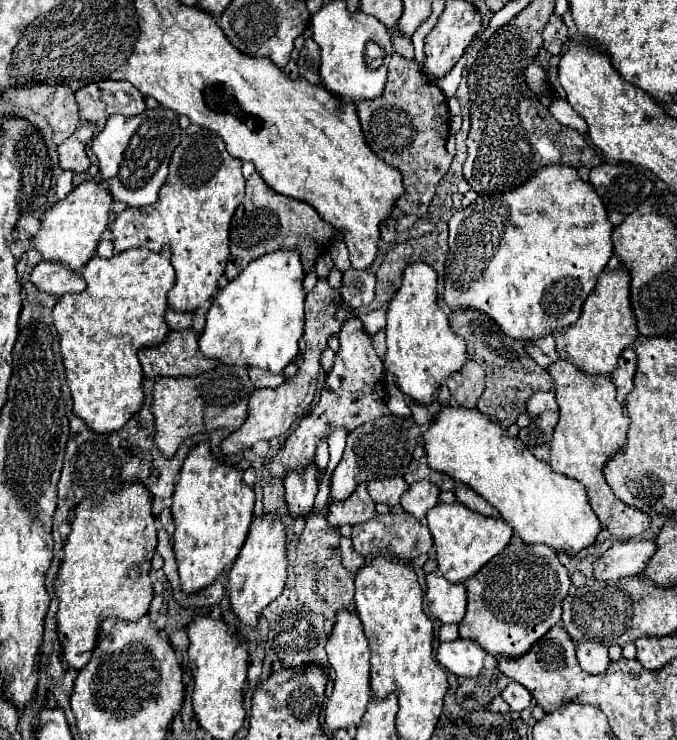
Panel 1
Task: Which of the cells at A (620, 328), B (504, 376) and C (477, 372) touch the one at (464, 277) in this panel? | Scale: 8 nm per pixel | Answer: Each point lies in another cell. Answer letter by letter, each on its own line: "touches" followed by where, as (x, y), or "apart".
A: touches (581, 306)
B: touches (493, 321)
C: apart

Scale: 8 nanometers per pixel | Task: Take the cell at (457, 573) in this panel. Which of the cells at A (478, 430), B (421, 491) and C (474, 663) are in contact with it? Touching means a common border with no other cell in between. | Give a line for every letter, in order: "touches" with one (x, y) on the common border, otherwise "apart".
A: touches (508, 524)
B: touches (428, 510)
C: apart

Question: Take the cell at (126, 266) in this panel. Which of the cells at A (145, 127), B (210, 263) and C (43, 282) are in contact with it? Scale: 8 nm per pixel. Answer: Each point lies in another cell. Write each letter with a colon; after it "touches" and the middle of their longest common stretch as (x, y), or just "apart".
A: apart
B: touches (157, 252)
C: touches (76, 292)

